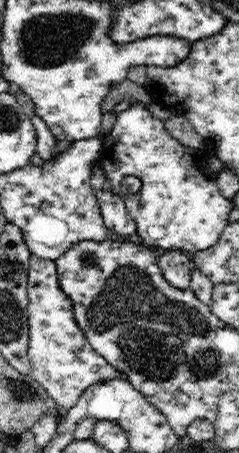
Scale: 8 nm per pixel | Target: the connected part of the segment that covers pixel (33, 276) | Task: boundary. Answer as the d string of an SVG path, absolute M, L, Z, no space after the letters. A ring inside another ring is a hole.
M32 255L28 271L28 324L29 347L27 350L32 368L30 375L35 380L35 386L41 386L56 402L62 413L74 408L82 392L98 380L110 380L113 377L123 377L124 374L115 369L104 357L91 347L88 339L80 330L73 312L74 301L60 288L59 273L55 261L46 260Z

